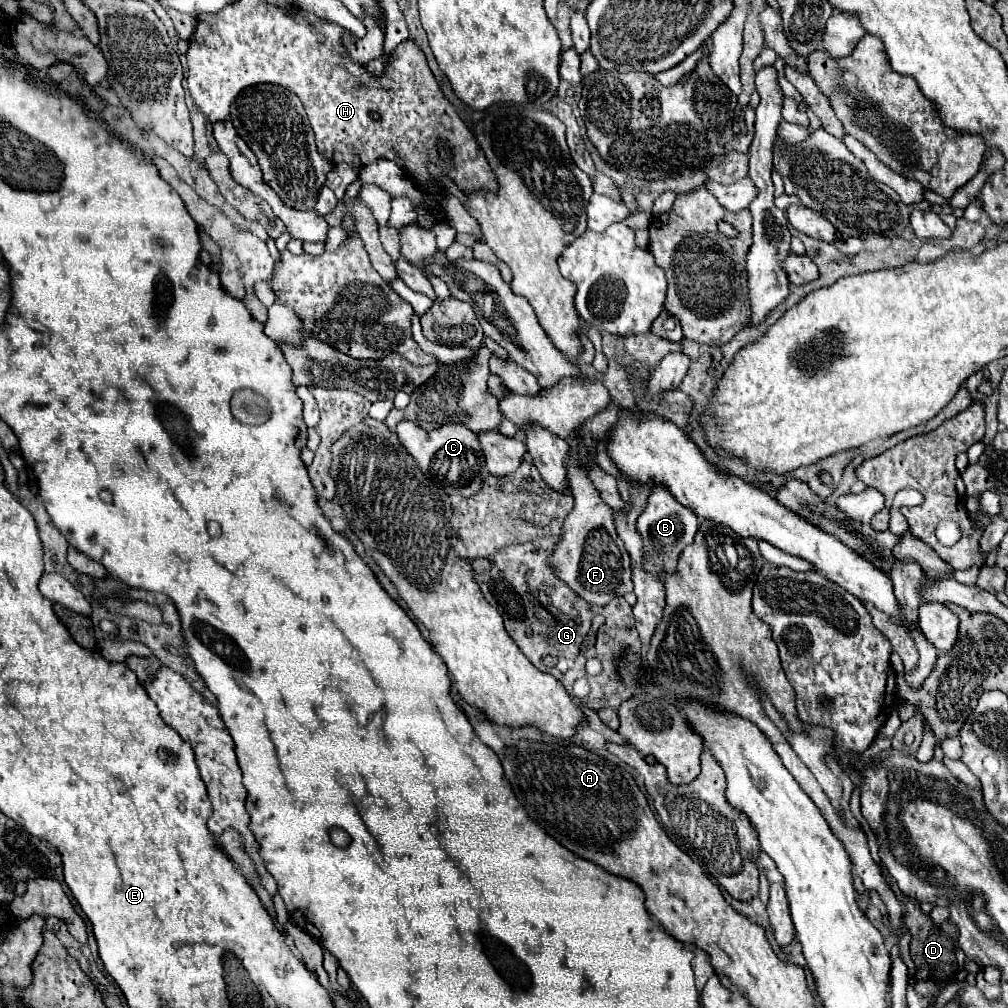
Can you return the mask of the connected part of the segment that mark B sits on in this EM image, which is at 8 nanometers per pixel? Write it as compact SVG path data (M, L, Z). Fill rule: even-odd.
M659 486L659 490L651 492L651 496L647 500L647 508L639 516L637 526L639 526L637 530L641 532L645 550L647 550L645 570L663 580L667 572L675 570L677 558L683 552L683 548L693 542L693 536L699 528L699 518L695 518L693 510L687 510L687 506L681 506L679 502L675 502L675 498L671 498L671 494L667 494L667 490L663 490L663 486Z

